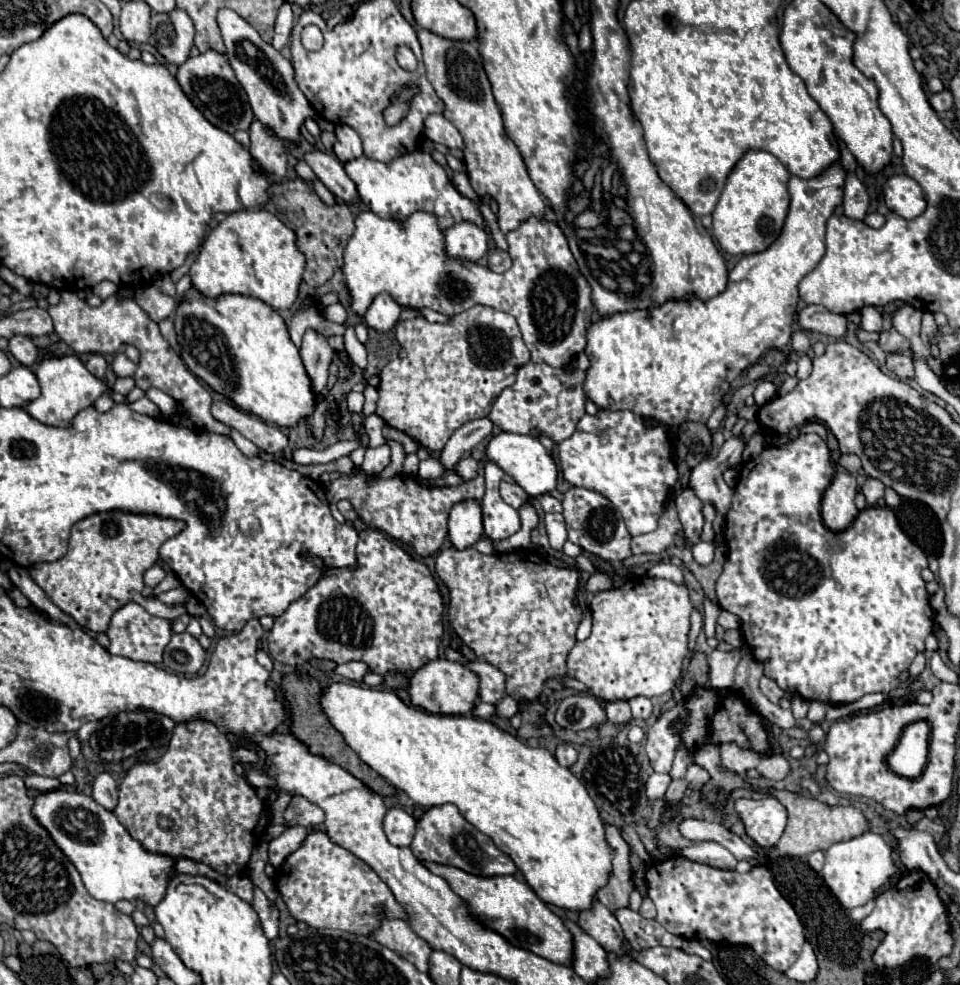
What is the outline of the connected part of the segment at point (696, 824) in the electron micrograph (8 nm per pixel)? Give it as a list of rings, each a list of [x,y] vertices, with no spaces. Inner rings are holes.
[[[685,817],[679,823],[679,831],[685,839],[691,839],[691,841],[715,841],[715,843],[723,845],[739,861],[747,859],[747,857],[759,857],[759,853],[755,849],[751,849],[747,843],[743,843],[739,835],[735,835],[731,829],[723,827],[721,823],[703,821],[697,817]]]

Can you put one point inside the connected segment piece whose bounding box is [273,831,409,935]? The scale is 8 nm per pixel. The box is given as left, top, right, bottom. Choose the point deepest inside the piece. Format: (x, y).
(323, 884)

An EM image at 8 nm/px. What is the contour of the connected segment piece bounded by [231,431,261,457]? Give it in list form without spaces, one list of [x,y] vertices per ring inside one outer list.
[[[231,431],[231,439],[233,439],[233,443],[239,447],[239,451],[241,451],[243,455],[247,455],[247,457],[255,457],[261,453],[261,451],[257,449],[251,441],[243,439],[243,435],[237,433],[237,431]]]

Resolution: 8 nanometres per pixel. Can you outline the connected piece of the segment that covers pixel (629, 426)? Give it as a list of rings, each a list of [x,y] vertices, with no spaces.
[[[601,409],[597,415],[585,415],[579,423],[575,433],[557,445],[559,465],[567,483],[575,487],[593,489],[605,495],[623,515],[627,531],[635,535],[643,535],[655,531],[657,521],[663,513],[663,505],[667,501],[669,491],[677,483],[677,467],[671,457],[671,443],[667,433],[661,425],[645,427],[645,421],[631,411],[605,411]]]

